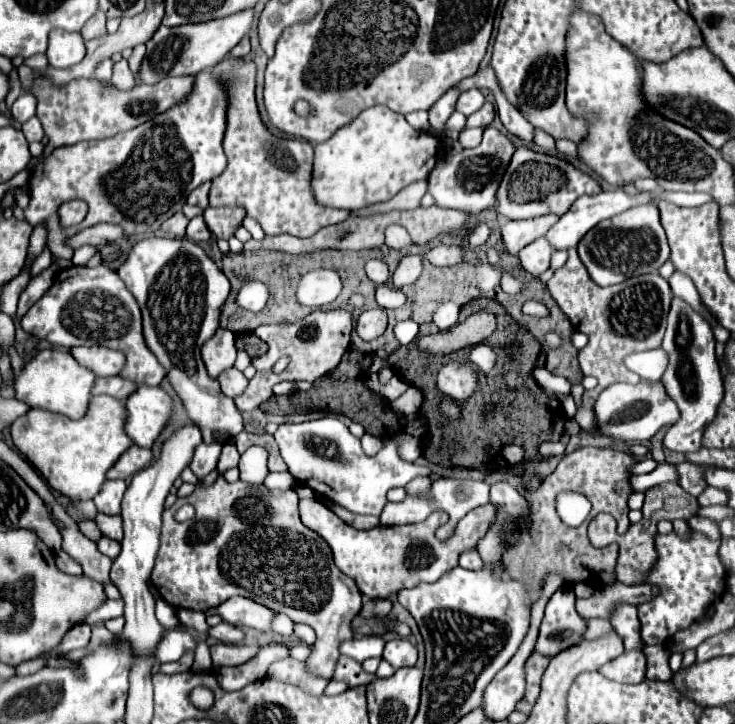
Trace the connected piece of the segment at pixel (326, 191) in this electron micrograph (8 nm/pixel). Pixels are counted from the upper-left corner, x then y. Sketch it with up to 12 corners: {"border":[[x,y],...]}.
{"border":[[375,105],[315,145],[311,193],[355,211],[427,179],[441,139]]}

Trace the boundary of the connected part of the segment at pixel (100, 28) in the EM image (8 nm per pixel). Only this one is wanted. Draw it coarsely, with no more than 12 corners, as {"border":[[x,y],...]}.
{"border":[[98,11],[81,30],[84,40],[107,34],[106,15]]}

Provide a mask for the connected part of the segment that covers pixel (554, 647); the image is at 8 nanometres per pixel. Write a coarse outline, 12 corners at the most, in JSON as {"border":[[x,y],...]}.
{"border":[[561,587],[545,607],[535,651],[549,657],[579,643],[585,619],[573,589]]}

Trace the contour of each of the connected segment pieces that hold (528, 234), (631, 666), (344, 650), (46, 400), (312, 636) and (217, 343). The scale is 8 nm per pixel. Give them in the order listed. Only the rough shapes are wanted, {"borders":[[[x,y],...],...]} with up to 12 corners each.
{"borders":[[[557,215],[507,221],[501,235],[507,253],[543,237]],[[623,651],[599,673],[617,683],[645,679],[645,655]],[[381,637],[341,641],[339,653],[365,661],[381,657]],[[45,349],[15,379],[15,399],[81,419],[95,375]],[[304,623],[295,625],[295,635],[309,646],[316,641],[313,629]],[[219,329],[203,345],[209,375],[233,367],[235,335]]]}

